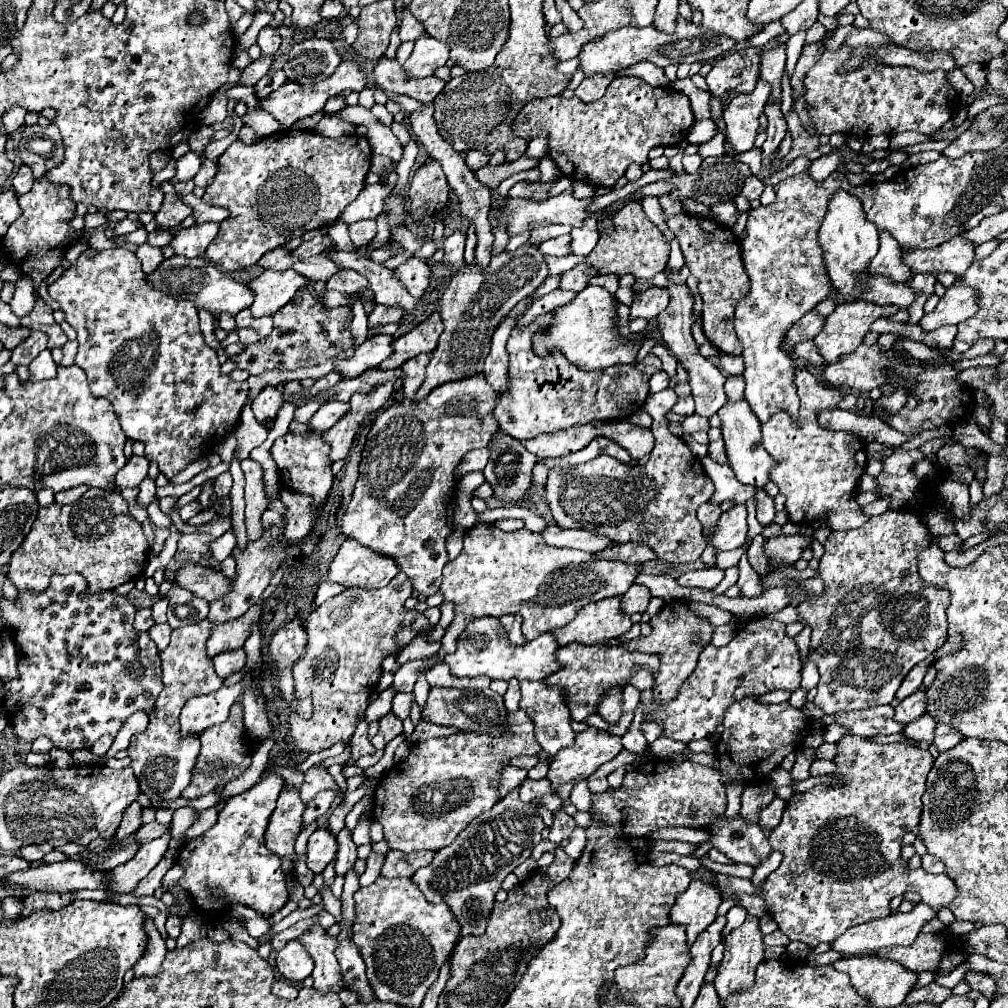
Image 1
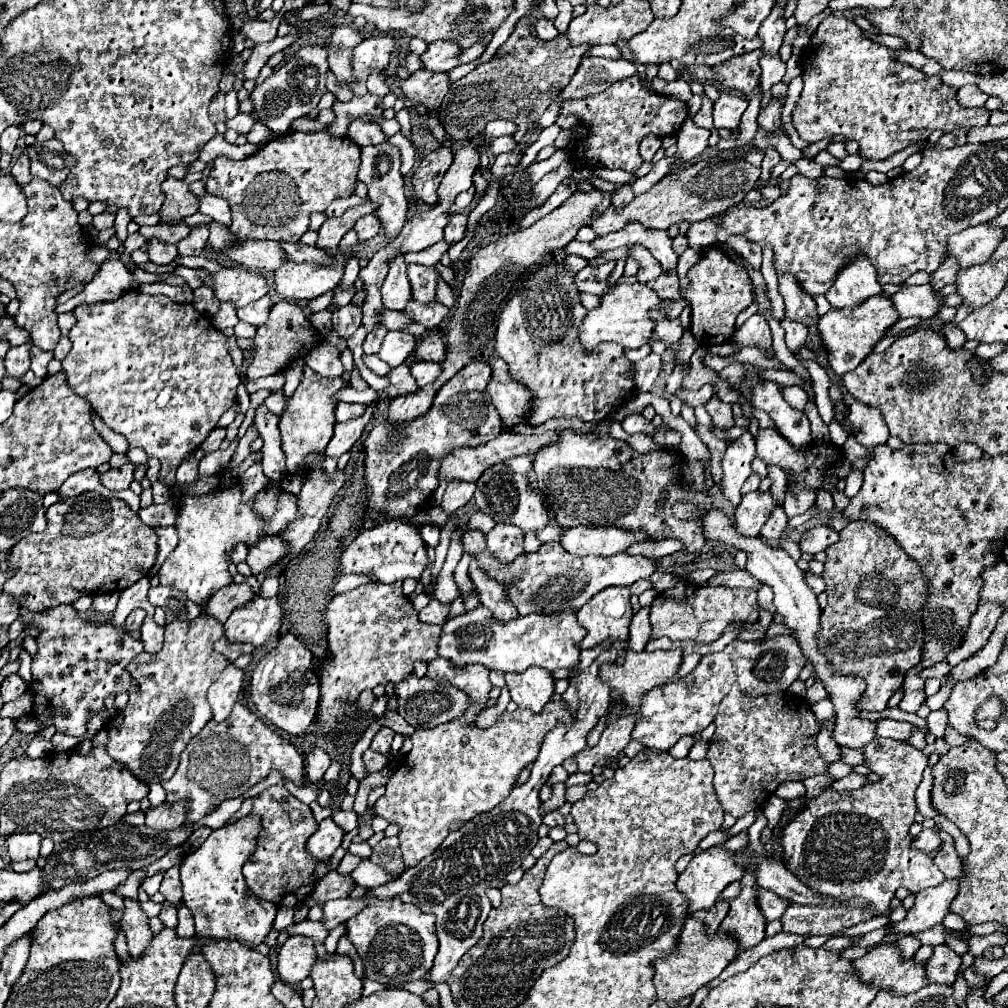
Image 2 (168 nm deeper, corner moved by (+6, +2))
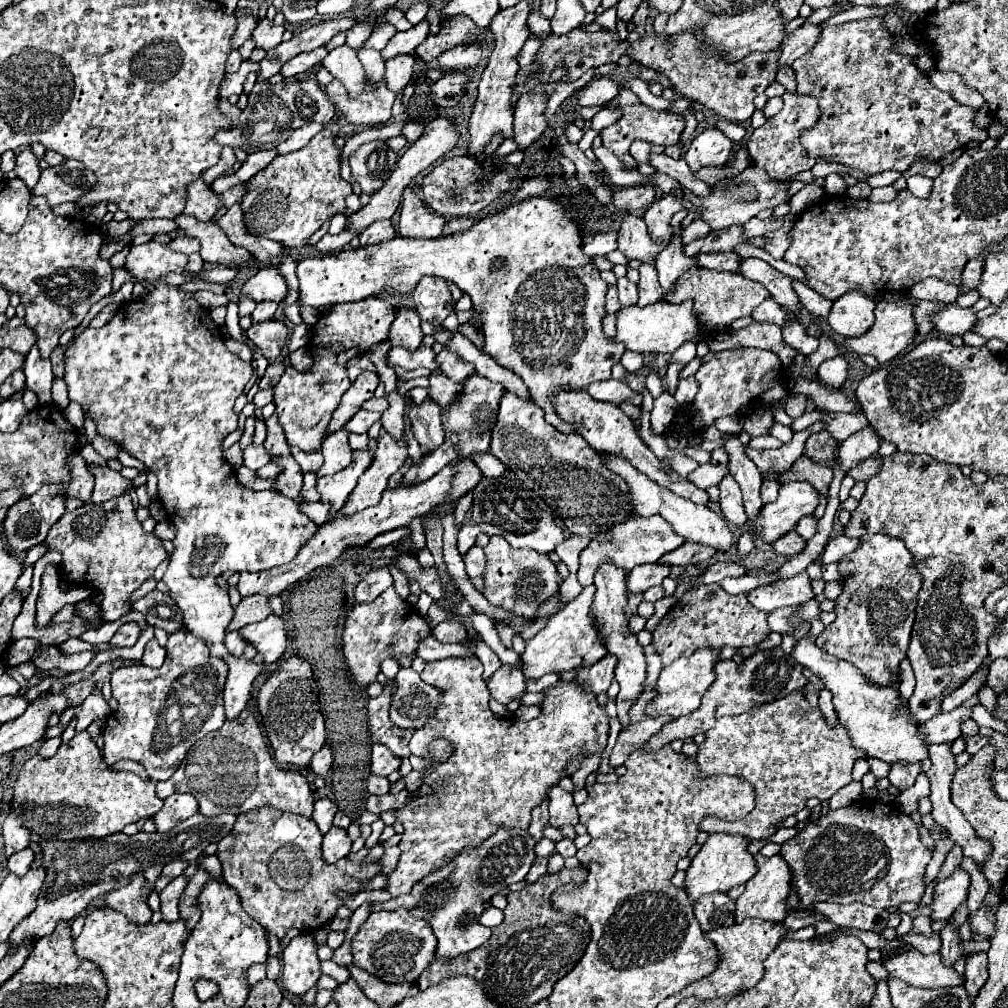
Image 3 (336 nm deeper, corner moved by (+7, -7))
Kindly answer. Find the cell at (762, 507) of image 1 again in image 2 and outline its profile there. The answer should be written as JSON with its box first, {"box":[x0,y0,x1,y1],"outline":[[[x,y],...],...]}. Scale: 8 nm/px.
{"box":[761,508,787,538],"outline":[[[775,508],[767,520],[767,524],[763,524],[763,530],[761,530],[761,536],[763,538],[779,538],[783,534],[787,526],[787,514],[783,512],[783,508]]]}

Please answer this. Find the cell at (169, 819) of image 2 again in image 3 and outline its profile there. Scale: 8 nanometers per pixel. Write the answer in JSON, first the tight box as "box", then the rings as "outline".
{"box":[154,793,198,833],"outline":[[[174,793],[164,801],[164,807],[160,813],[154,815],[156,827],[160,833],[172,831],[180,821],[186,821],[198,813],[198,801],[190,793]]]}

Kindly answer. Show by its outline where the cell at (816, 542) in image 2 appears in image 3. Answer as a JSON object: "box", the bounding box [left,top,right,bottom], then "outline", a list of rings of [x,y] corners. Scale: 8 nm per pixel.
{"box":[822,535,860,565],"outline":[[[838,535],[838,537],[830,539],[826,549],[824,549],[824,553],[822,553],[822,563],[826,565],[826,563],[840,561],[846,553],[854,551],[858,543],[860,543],[858,539],[852,539],[852,537],[846,537],[846,535]]]}

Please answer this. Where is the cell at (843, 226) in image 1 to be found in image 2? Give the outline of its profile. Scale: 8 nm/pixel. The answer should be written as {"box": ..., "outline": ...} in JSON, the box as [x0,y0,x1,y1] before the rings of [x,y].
{"box":[825,252,883,308],"outline":[[[859,252],[859,256],[853,256],[839,270],[839,276],[835,278],[833,286],[825,296],[833,308],[853,308],[861,304],[865,298],[881,292],[883,290],[871,260],[867,260],[867,256]]]}

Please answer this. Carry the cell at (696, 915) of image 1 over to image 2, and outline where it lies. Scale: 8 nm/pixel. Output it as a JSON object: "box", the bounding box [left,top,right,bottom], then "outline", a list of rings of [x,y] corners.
{"box":[679,848,743,914],"outline":[[[709,848],[697,854],[683,874],[679,874],[679,892],[689,900],[689,914],[707,910],[721,892],[735,880],[741,880],[743,868],[735,864],[729,850]]]}

